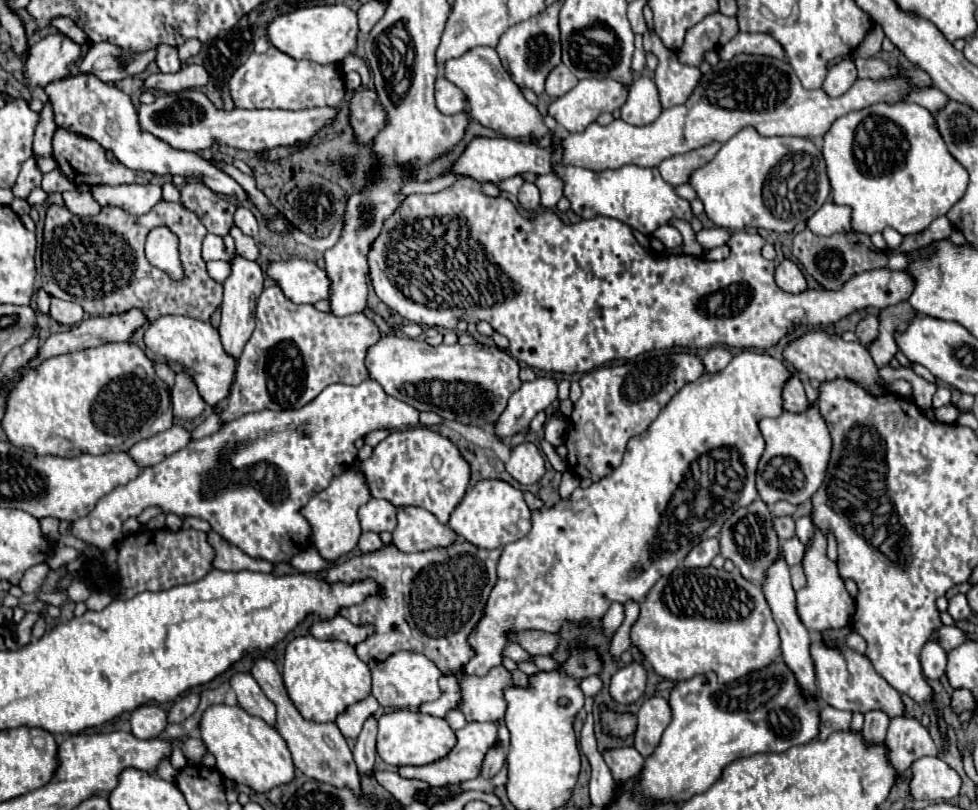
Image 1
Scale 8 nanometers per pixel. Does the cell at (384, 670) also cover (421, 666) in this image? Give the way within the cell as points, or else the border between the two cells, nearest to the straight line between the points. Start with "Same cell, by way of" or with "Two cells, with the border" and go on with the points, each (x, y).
Same cell, by way of (413, 663)

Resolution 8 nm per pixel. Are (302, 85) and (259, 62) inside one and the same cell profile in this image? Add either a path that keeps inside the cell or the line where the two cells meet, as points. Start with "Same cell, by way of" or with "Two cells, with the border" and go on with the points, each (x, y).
Same cell, by way of (280, 70)

